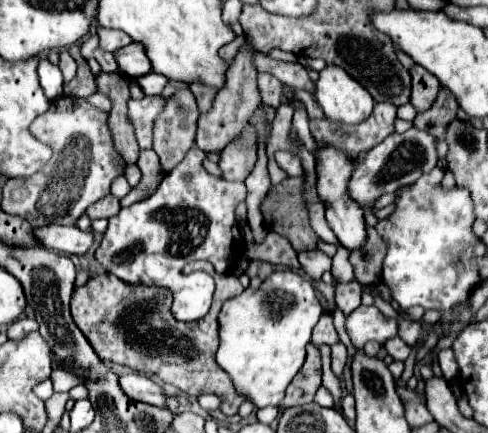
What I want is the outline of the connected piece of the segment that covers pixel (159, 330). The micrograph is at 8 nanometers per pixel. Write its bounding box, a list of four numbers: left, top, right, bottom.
[72,262,244,416]

